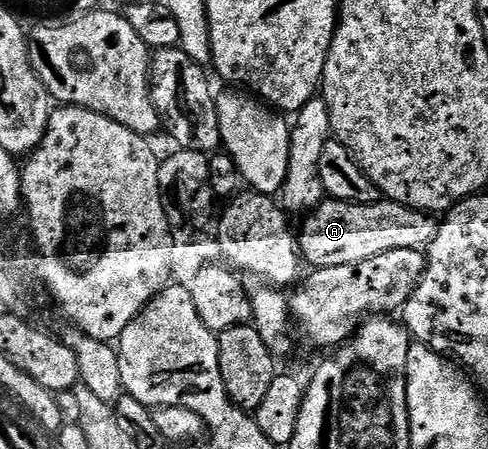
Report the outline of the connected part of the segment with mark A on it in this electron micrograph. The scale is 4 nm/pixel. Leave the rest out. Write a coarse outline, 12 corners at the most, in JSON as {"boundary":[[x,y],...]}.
{"boundary":[[324,199],[302,219],[311,269],[426,250],[436,218]]}

